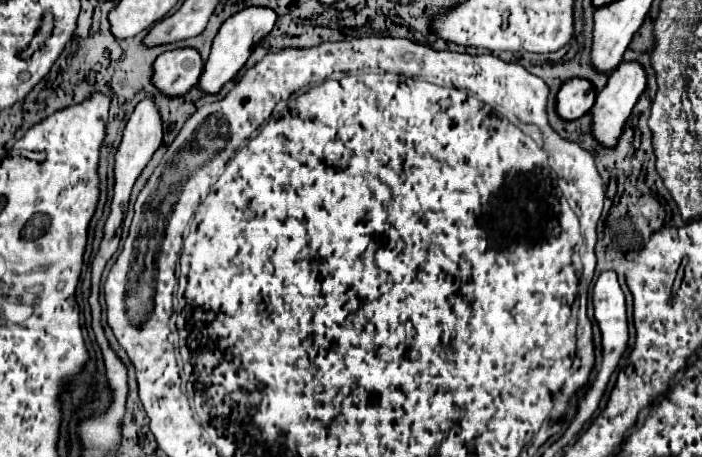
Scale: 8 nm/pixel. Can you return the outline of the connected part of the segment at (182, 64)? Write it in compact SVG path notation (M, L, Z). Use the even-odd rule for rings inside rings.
M175 48L157 56L153 64L153 82L169 96L181 96L199 82L203 58L195 48Z

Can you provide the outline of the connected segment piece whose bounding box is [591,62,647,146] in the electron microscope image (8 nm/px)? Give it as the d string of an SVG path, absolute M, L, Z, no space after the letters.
M621 62L609 74L607 86L597 94L595 106L591 108L591 114L593 114L593 134L595 134L597 142L601 142L603 146L615 146L617 138L621 136L623 124L625 124L627 116L631 114L635 102L643 94L645 86L647 86L647 74L645 74L643 66L637 64L637 62Z

